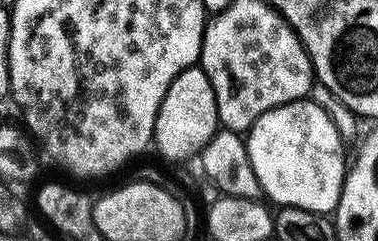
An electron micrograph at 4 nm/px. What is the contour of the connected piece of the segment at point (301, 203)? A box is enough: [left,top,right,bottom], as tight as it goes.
[245,97,348,213]

